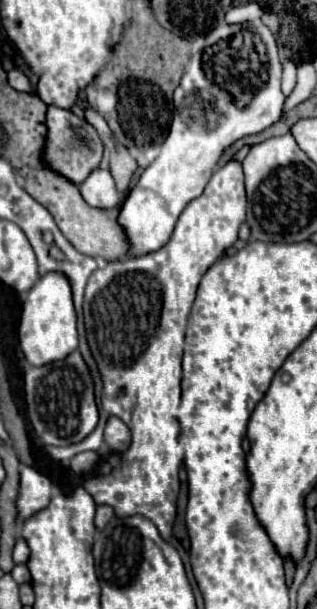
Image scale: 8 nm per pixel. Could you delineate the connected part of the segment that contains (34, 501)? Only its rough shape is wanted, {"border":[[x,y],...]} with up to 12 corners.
{"border":[[21,464],[17,508],[23,522],[47,508],[53,482]]}

